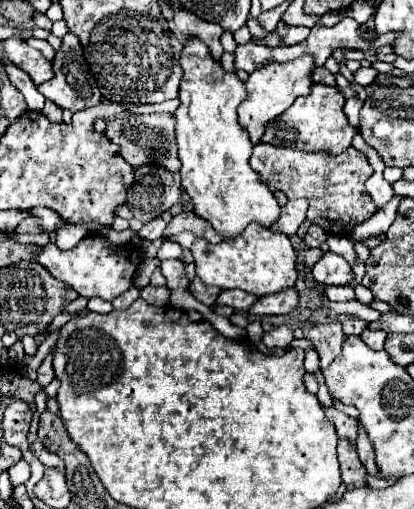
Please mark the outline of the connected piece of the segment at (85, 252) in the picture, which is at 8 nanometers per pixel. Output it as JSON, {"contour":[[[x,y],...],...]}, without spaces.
{"contour":[[[87,236],[83,238],[77,248],[69,250],[69,252],[61,252],[55,244],[47,244],[41,248],[43,254],[39,254],[37,262],[43,264],[51,276],[55,276],[57,280],[67,282],[71,288],[75,288],[75,292],[79,296],[85,298],[93,298],[99,296],[103,300],[113,300],[119,294],[123,294],[131,284],[133,284],[133,276],[137,272],[139,266],[139,256],[119,256],[119,248],[115,248],[111,242],[97,238],[97,236]]]}

